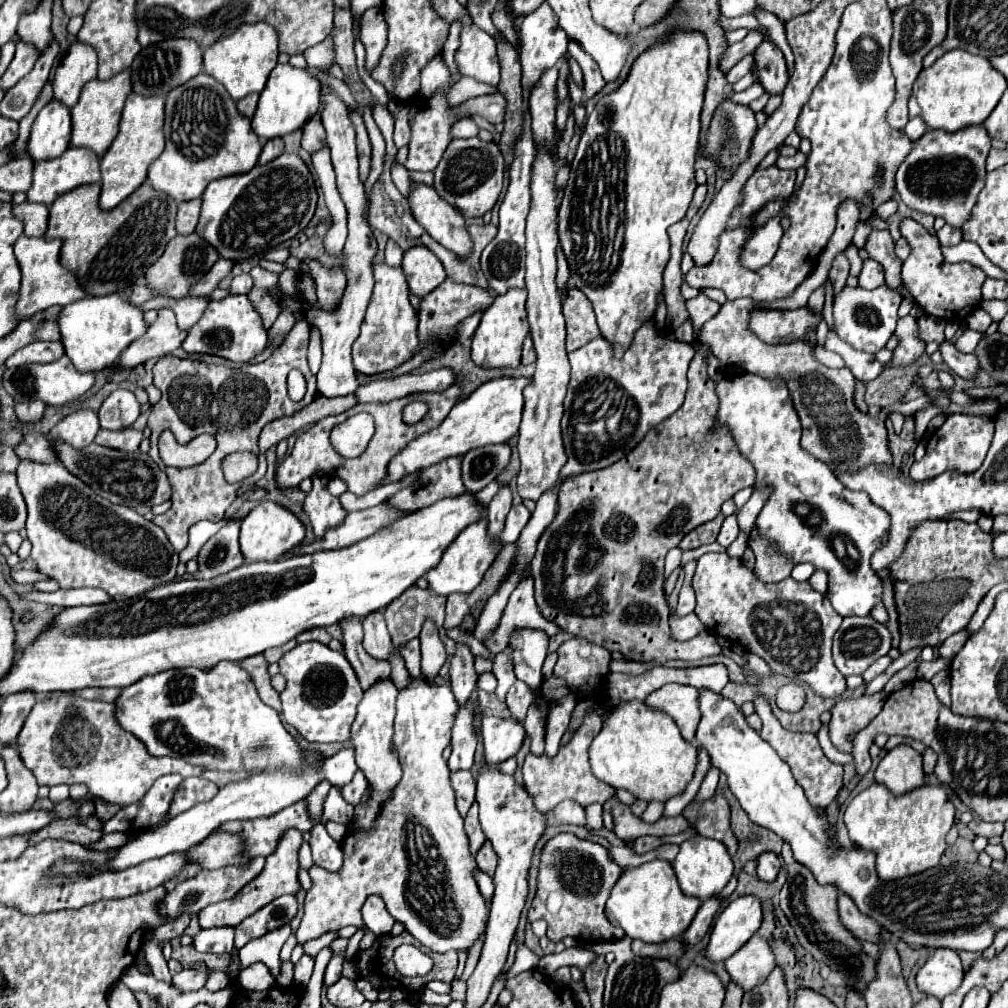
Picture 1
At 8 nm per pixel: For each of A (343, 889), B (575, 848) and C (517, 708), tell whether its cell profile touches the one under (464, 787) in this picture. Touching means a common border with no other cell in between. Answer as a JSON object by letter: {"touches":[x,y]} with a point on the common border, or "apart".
{"A":{"touches":[454,795]},"B":"apart","C":"apart"}

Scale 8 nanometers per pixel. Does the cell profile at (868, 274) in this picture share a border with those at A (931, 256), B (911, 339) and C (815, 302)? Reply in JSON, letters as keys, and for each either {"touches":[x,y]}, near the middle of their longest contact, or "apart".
{"A":"apart","B":"apart","C":"apart"}

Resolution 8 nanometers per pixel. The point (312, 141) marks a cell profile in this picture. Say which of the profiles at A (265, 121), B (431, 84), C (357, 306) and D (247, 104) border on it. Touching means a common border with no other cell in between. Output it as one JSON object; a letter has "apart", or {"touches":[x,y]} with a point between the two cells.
{"A":{"touches":[308,121]},"B":"apart","C":{"touches":[324,129]},"D":"apart"}

